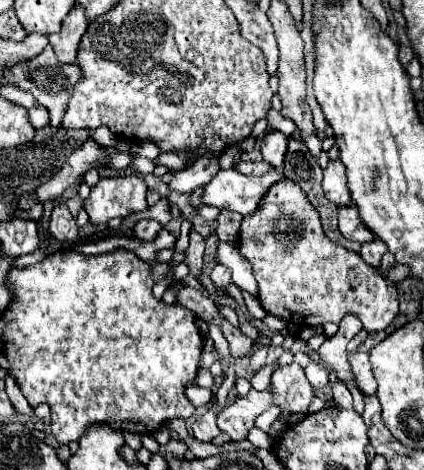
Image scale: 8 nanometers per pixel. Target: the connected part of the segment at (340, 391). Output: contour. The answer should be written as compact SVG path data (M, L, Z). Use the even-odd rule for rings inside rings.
M340 380L332 384L332 398L334 398L336 406L352 408L352 394L350 394L350 390Z

